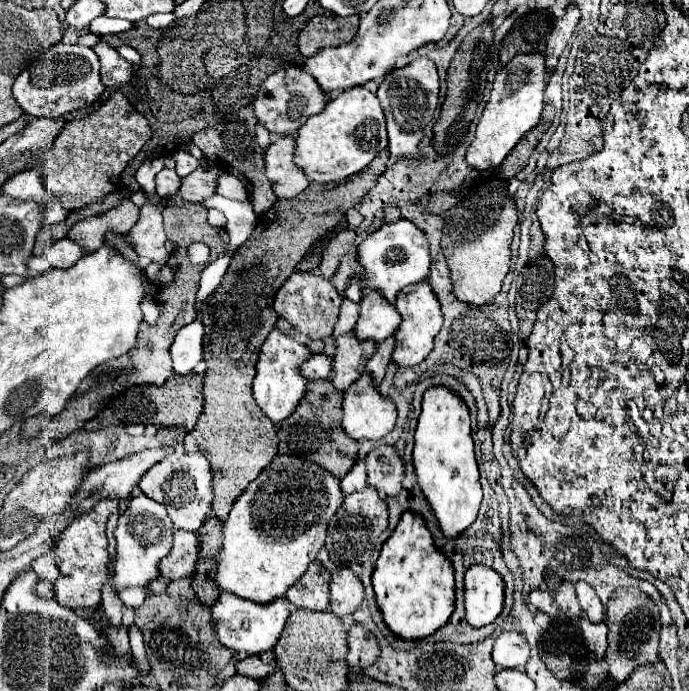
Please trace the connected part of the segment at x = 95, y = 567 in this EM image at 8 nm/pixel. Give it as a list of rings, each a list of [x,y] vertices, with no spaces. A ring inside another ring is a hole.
[[[99,500],[89,512],[75,514],[69,520],[69,526],[57,536],[55,544],[51,546],[53,560],[61,570],[59,580],[55,582],[55,600],[65,608],[87,608],[101,604],[101,586],[107,578],[107,552],[106,524],[107,518],[117,512],[119,500]]]

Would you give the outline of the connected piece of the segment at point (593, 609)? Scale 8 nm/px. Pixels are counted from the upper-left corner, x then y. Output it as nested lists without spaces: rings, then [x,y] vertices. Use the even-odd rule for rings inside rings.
[[[577,582],[575,584],[575,590],[577,590],[577,598],[579,598],[579,604],[581,608],[585,610],[587,618],[591,622],[603,622],[605,620],[605,606],[601,604],[599,596],[595,594],[595,590],[587,584],[587,582]]]

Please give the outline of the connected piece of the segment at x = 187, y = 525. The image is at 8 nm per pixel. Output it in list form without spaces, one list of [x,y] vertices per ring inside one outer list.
[[[175,446],[159,464],[151,466],[147,474],[143,474],[139,488],[155,502],[163,504],[173,520],[175,528],[183,528],[189,532],[197,532],[207,514],[211,512],[213,488],[211,488],[211,466],[203,454],[187,454],[183,446]]]

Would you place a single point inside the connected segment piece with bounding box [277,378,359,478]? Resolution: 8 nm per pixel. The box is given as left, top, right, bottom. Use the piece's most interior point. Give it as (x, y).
(314, 430)

